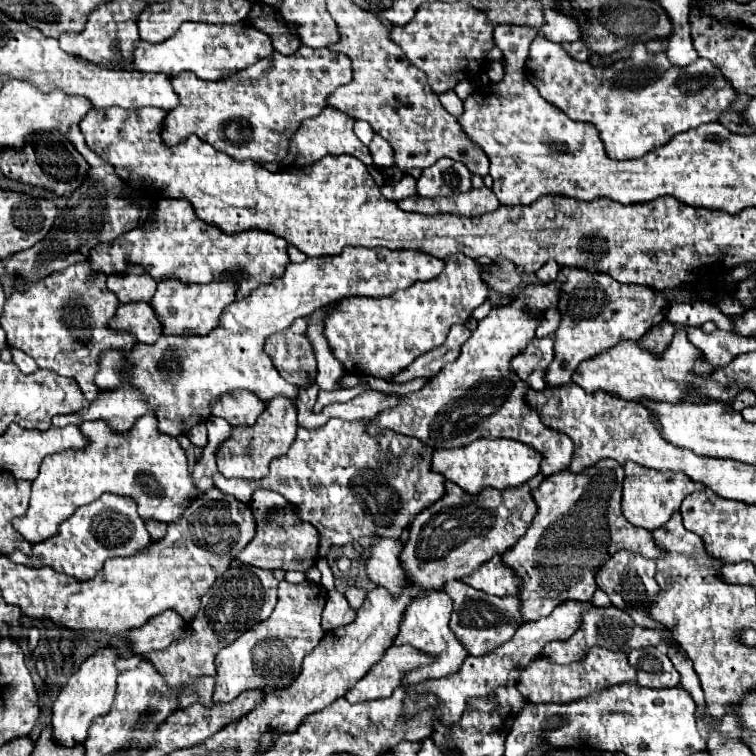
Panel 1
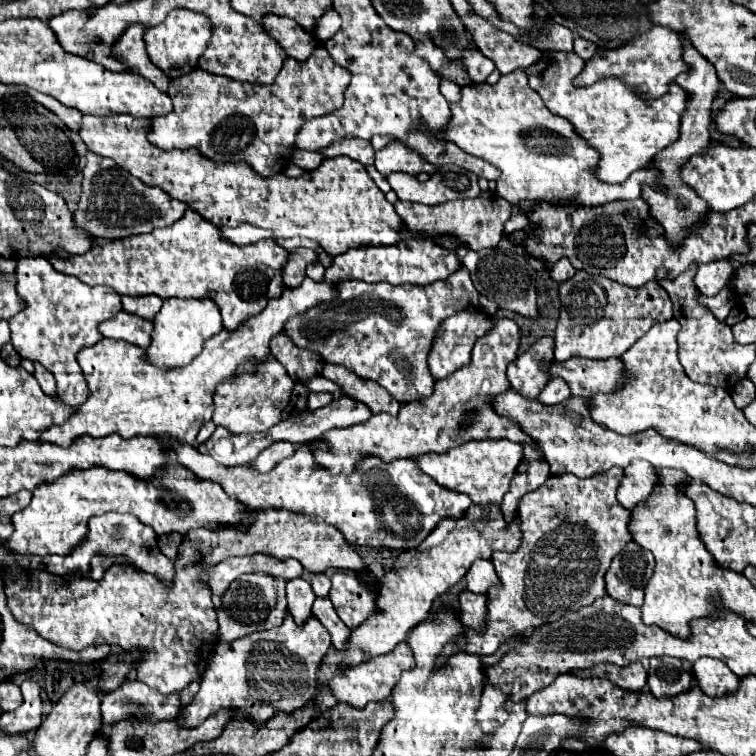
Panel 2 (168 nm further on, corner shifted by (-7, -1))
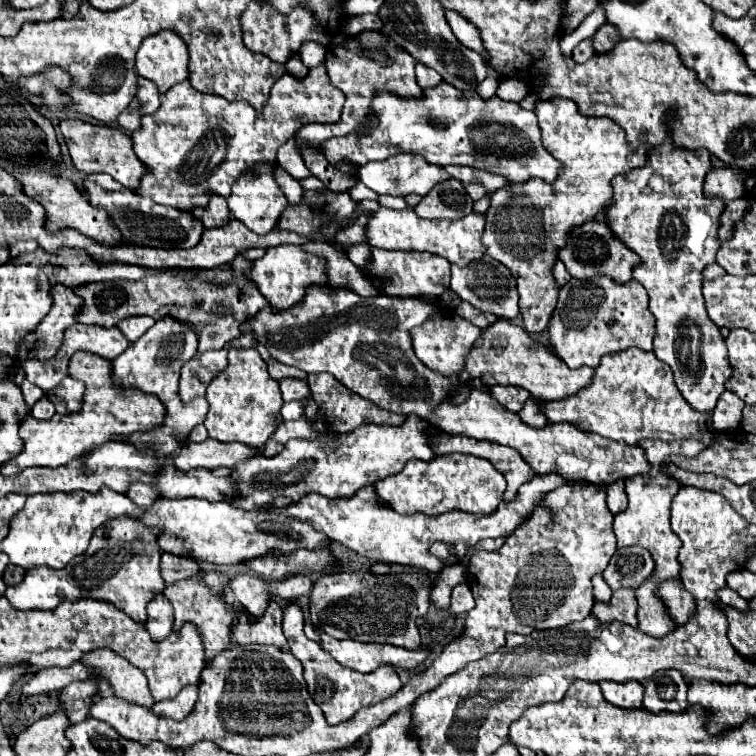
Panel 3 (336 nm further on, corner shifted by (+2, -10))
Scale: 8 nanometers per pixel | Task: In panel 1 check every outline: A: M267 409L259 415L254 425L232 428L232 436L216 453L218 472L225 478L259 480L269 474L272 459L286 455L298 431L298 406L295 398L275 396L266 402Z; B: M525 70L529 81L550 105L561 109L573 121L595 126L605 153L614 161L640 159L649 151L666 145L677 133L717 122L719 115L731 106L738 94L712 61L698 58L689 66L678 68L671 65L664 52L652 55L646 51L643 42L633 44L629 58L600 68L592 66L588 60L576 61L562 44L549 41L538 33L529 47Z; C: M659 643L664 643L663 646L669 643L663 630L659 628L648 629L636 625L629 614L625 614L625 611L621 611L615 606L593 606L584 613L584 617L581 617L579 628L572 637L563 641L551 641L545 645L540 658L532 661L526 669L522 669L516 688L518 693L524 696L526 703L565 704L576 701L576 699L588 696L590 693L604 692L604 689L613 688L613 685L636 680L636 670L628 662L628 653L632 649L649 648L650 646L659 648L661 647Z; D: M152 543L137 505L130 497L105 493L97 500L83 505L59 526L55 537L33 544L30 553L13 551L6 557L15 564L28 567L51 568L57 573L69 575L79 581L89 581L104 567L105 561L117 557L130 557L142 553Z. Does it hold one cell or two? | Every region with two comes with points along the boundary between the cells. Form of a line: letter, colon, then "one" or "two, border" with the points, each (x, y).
A: one
B: one
C: two, border (627, 654), (595, 645), (580, 659), (572, 662), (559, 664), (545, 656), (540, 657)
D: one

